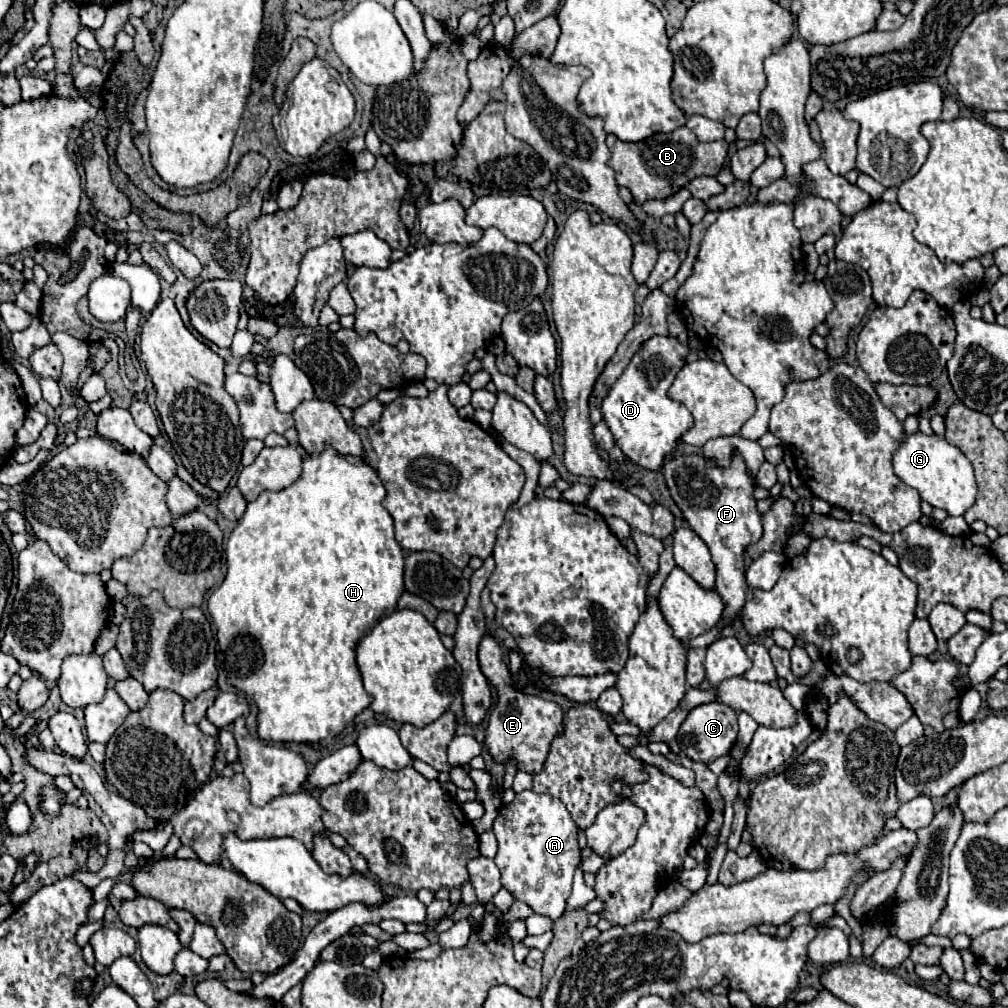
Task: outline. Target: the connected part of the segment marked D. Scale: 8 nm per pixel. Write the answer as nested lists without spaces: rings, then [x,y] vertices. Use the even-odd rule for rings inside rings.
[[[672,335],[650,337],[644,341],[644,345],[640,345],[624,373],[612,383],[610,391],[600,403],[602,417],[612,431],[616,445],[628,459],[644,469],[660,471],[664,457],[676,449],[682,435],[694,425],[692,413],[680,401],[668,399],[672,381],[684,367],[686,357],[694,351],[698,351],[694,343],[684,345]]]

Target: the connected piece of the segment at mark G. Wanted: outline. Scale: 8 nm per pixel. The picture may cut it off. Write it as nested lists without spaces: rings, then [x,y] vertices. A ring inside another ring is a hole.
[[[908,435],[894,453],[894,473],[910,487],[914,487],[932,507],[944,509],[948,515],[964,515],[976,501],[974,471],[966,455],[938,435]]]

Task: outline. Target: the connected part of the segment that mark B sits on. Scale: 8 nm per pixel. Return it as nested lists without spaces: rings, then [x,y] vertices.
[[[680,127],[672,133],[658,133],[640,143],[624,143],[614,135],[608,135],[606,143],[612,151],[612,159],[608,165],[616,171],[618,185],[628,187],[634,203],[638,205],[648,199],[666,199],[678,193],[698,175],[716,175],[722,169],[728,153],[728,143],[724,139],[700,143],[688,127]]]

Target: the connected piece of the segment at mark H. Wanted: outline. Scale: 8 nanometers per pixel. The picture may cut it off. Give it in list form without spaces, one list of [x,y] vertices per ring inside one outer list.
[[[330,445],[318,457],[304,459],[304,471],[300,479],[282,491],[264,491],[256,501],[246,507],[244,517],[238,521],[226,542],[227,573],[224,583],[208,597],[208,611],[218,629],[218,645],[222,655],[222,669],[230,685],[254,699],[258,707],[258,737],[264,741],[280,743],[320,743],[328,737],[338,735],[356,715],[360,715],[372,703],[372,695],[362,687],[362,677],[356,667],[356,645],[382,617],[396,609],[396,603],[404,591],[404,551],[394,539],[394,521],[382,507],[386,489],[376,471],[362,459],[344,457]]]

